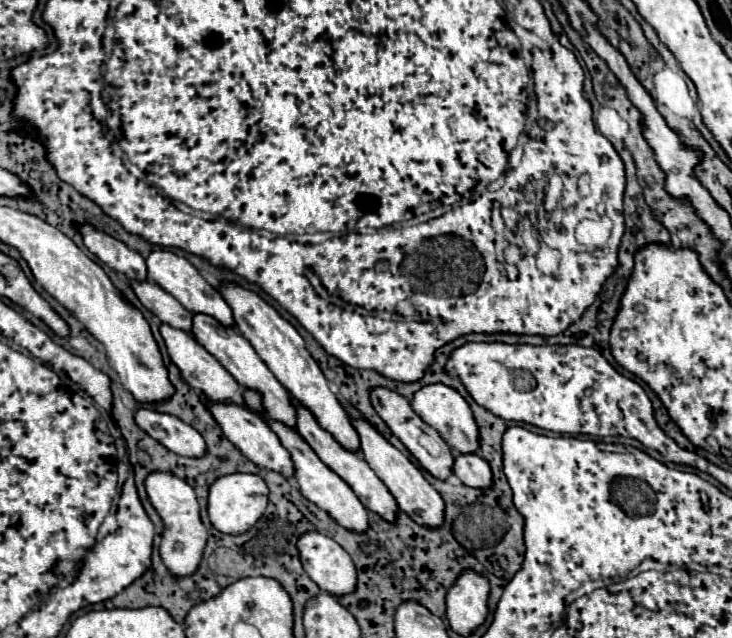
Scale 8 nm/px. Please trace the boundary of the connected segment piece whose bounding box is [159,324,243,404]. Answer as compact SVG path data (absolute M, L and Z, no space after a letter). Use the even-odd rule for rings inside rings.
M159 324L159 332L165 340L165 346L167 346L167 354L171 358L173 364L177 364L183 380L195 388L195 390L201 390L209 400L225 400L225 402L235 402L235 404L243 404L243 398L241 398L241 392L243 388L233 380L233 376L203 348L195 342L195 338L191 334L187 334L185 330L179 330L179 328L173 328L169 324Z

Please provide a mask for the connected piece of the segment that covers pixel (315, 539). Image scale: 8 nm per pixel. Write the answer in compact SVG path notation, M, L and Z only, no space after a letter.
M305 532L297 540L303 570L317 586L333 596L355 590L357 572L349 554L329 536L321 532Z

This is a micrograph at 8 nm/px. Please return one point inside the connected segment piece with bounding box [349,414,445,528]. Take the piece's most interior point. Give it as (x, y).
(415, 496)

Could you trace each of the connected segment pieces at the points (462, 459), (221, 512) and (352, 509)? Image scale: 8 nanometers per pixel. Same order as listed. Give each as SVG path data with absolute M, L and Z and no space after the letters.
M455 454L453 474L471 488L489 488L491 486L491 468L487 460L473 454Z
M235 472L217 478L209 488L209 520L223 534L247 532L267 508L267 484L259 474Z
M265 418L269 428L277 434L277 438L281 440L283 448L291 454L293 460L293 470L295 470L295 482L299 484L301 494L315 502L319 508L323 508L325 512L329 512L341 526L355 530L355 532L365 532L369 528L369 512L365 510L365 506L359 502L359 498L355 496L355 492L349 488L349 484L345 484L345 480L341 480L329 466L325 466L321 462L321 458L313 452L313 448L299 436L299 432L283 422L277 420L269 420Z

